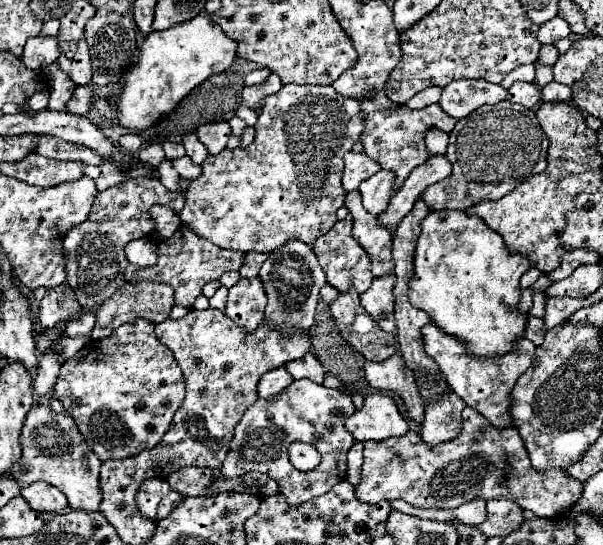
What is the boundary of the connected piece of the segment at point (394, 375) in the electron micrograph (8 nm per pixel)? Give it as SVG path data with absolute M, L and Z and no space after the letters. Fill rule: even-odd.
M401 354L389 356L389 360L365 360L365 380L369 386L377 390L393 390L399 396L403 396L405 406L409 410L409 416L421 424L423 420L423 402L417 392L415 376L409 372L405 360Z

